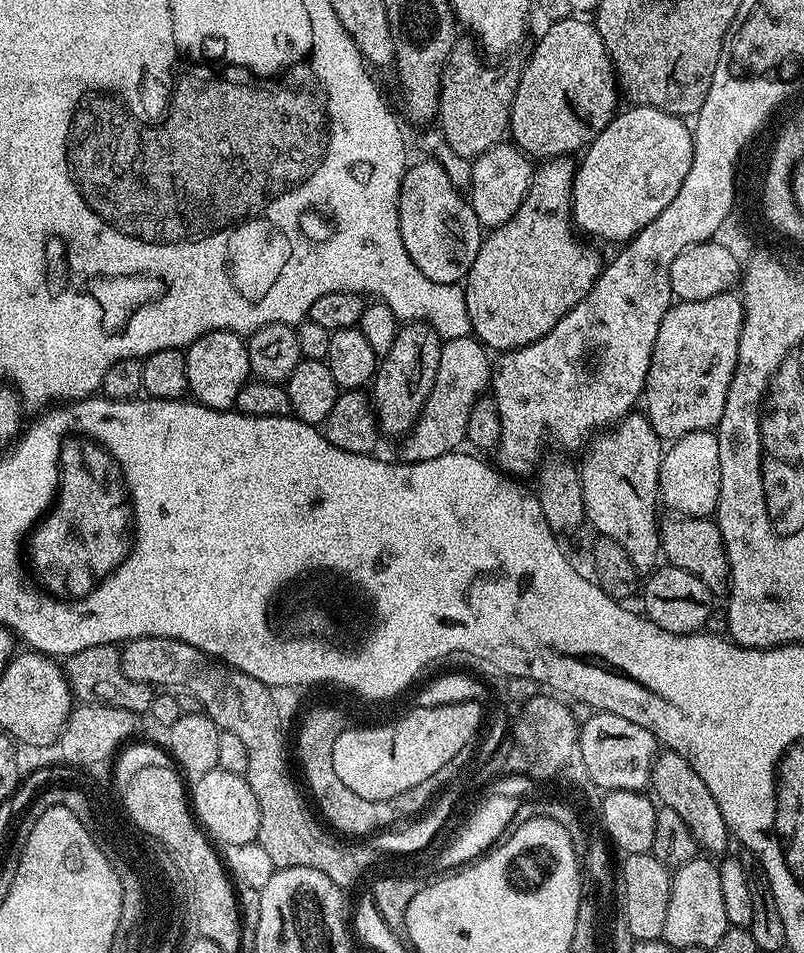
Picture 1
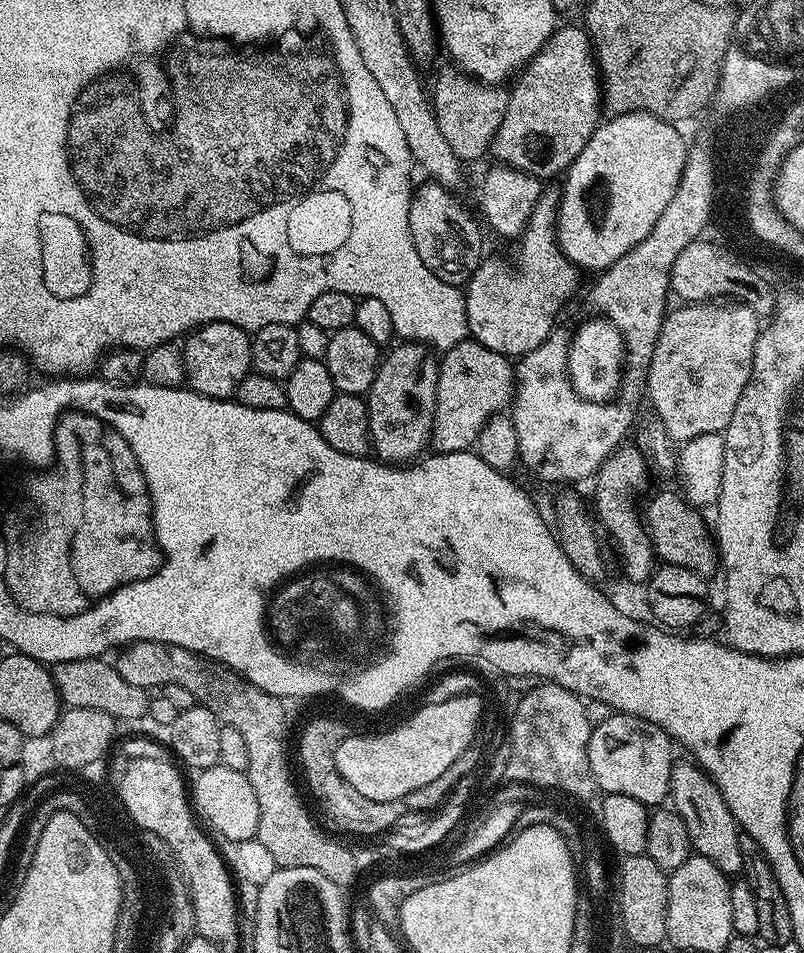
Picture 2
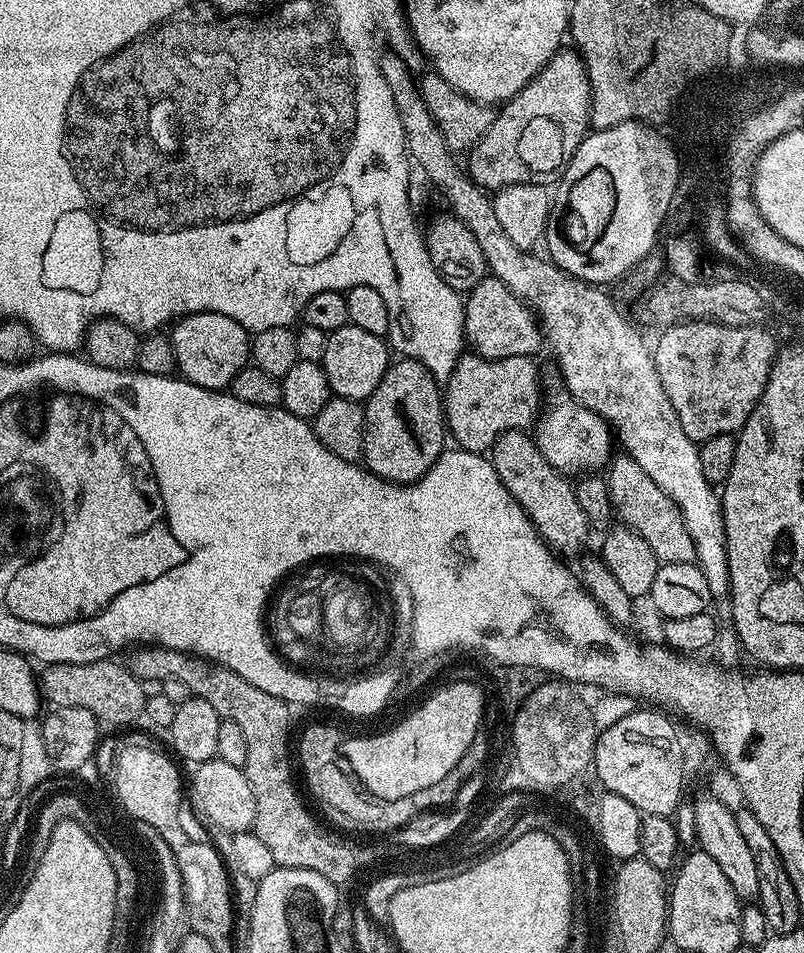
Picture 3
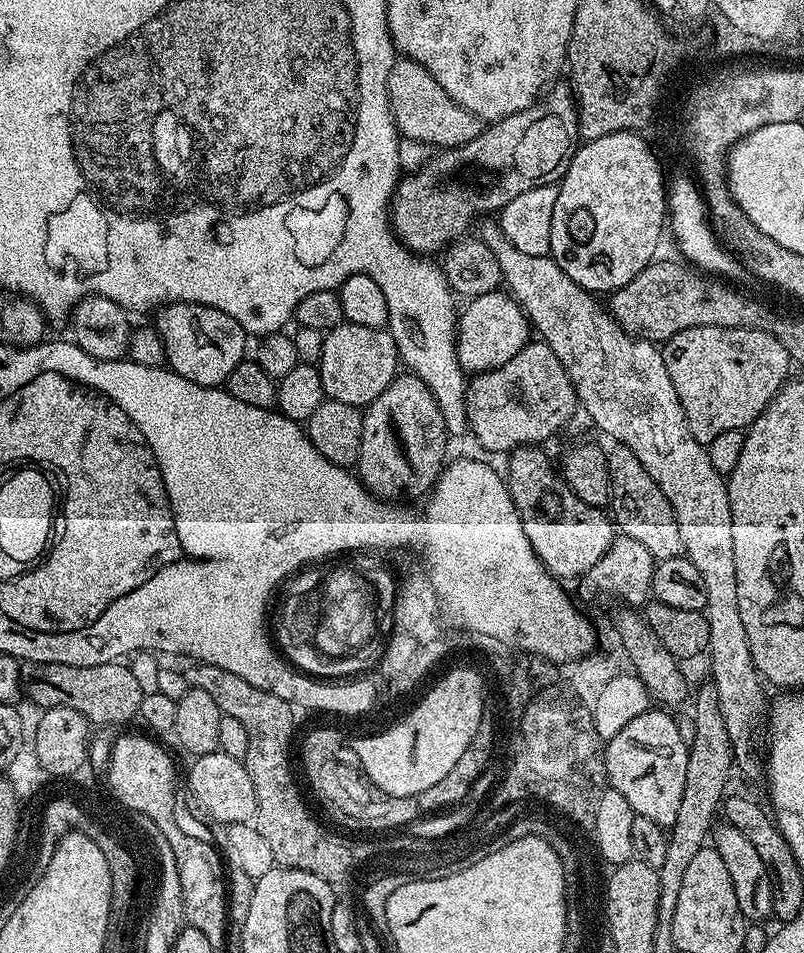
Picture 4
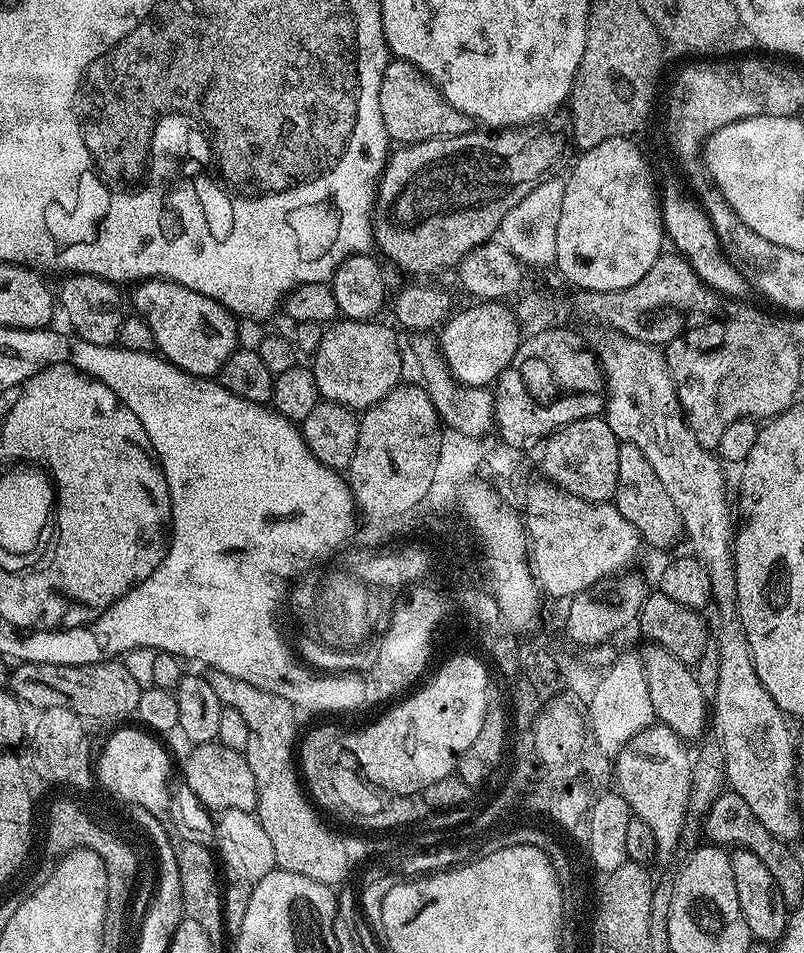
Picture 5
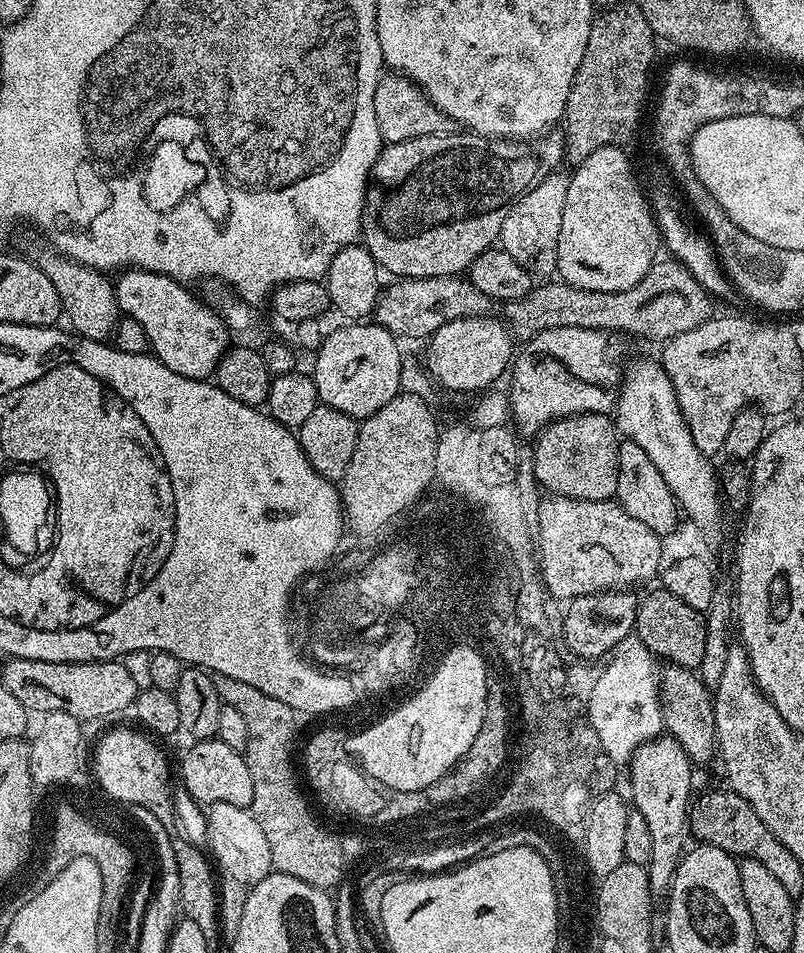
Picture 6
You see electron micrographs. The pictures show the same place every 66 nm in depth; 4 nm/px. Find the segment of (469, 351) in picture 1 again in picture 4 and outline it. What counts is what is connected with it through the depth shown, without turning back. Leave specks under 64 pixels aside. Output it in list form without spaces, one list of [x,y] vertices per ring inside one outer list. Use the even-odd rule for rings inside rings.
[[[529,342],[506,366],[473,375],[468,383],[468,426],[488,452],[507,454],[513,448],[540,446],[575,412],[576,388],[554,350],[543,342]]]

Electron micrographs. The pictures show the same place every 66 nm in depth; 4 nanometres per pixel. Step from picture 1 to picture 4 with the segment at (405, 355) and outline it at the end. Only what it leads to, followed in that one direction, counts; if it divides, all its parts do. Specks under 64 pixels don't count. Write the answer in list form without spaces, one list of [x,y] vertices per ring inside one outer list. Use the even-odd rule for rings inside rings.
[[[411,374],[396,375],[390,386],[363,409],[362,415],[360,483],[373,496],[388,502],[412,502],[408,500],[431,493],[440,479],[450,437],[442,410],[438,410],[438,402],[434,402],[426,382]]]

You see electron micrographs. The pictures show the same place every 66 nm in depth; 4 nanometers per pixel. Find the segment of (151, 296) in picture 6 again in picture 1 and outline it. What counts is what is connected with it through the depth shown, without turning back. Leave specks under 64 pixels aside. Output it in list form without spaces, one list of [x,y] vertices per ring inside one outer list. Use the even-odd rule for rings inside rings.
[[[226,330],[207,332],[188,345],[184,357],[188,392],[196,395],[193,396],[195,403],[217,410],[231,409],[238,398],[238,390],[248,383],[252,371],[245,337],[241,333]]]

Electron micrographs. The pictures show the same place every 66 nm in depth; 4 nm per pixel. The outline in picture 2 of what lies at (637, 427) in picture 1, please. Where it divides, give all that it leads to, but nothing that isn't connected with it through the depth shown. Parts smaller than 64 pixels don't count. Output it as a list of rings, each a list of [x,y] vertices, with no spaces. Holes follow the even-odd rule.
[[[625,442],[613,452],[612,456],[606,458],[606,462],[602,462],[602,466],[597,470],[594,477],[594,485],[596,484],[596,512],[594,508],[594,516],[598,521],[599,527],[608,531],[610,539],[616,543],[616,548],[620,551],[620,568],[624,571],[624,576],[632,584],[647,585],[652,579],[653,572],[658,567],[658,557],[654,549],[652,549],[652,540],[648,537],[648,527],[644,525],[641,509],[636,508],[636,499],[640,496],[640,491],[648,484],[648,468],[650,469],[650,461],[635,443]]]

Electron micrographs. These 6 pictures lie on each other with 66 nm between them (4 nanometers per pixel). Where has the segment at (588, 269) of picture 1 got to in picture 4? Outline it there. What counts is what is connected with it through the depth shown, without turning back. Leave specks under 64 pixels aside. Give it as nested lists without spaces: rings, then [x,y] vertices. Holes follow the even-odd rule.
[[[497,290],[490,294],[471,297],[463,305],[456,325],[456,349],[458,362],[465,373],[489,372],[498,366],[506,366],[514,354],[518,354],[530,342],[528,317],[507,291]]]

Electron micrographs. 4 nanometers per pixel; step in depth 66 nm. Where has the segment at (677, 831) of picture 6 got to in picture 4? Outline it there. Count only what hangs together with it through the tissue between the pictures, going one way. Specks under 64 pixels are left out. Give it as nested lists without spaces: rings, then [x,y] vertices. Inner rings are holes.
[[[649,710],[609,739],[602,757],[609,787],[612,787],[629,802],[637,816],[650,818],[658,826],[671,829],[682,803],[682,790],[686,786],[686,762],[689,741],[680,733],[680,728],[667,716],[667,711]]]

